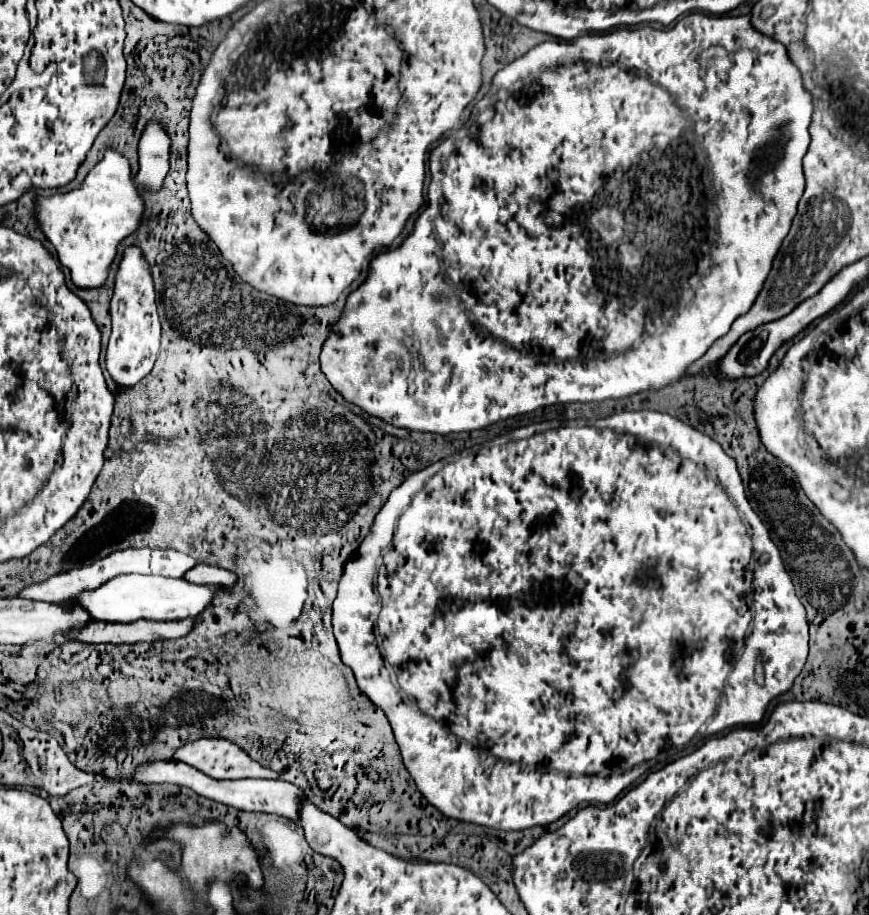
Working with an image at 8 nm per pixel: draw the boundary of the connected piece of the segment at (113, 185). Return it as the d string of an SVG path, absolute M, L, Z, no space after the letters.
M106 150L102 162L96 164L78 190L40 198L36 218L46 238L54 244L60 264L72 272L76 286L102 286L110 262L116 256L116 246L132 234L142 220L144 204L132 182L130 162L116 150Z

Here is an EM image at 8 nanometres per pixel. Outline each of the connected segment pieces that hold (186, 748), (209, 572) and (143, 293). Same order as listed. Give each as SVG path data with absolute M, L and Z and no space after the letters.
M198 738L194 742L186 742L184 746L180 746L174 752L174 760L178 762L186 762L192 768L204 772L210 778L218 778L218 780L238 780L238 778L278 778L276 772L272 772L270 768L260 766L258 762L254 762L240 746L236 746L230 740L224 738Z
M198 564L194 568L190 568L184 576L186 582L190 584L220 584L220 586L232 586L236 582L236 574L216 568L216 566L206 566L206 564Z
M126 246L116 270L114 296L110 300L112 334L106 348L106 370L118 386L134 386L150 374L160 348L160 318L156 312L156 291L150 264L138 246Z

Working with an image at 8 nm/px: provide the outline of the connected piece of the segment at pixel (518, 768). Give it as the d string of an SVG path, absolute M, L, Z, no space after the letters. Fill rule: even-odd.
M622 412L610 416L608 426L618 430L626 428L626 434L632 436L614 432L610 428L554 428L528 438L500 438L492 444L470 448L456 460L448 460L444 466L442 462L436 462L430 464L426 472L420 470L410 474L410 482L406 478L390 494L402 500L402 508L398 508L398 524L394 524L394 536L390 536L390 548L386 548L386 516L390 516L390 500L386 500L360 548L344 566L338 596L332 604L332 626L340 648L340 658L354 672L358 688L384 710L394 730L396 744L400 746L404 766L408 768L422 796L448 818L474 822L496 830L526 830L556 822L580 804L610 804L642 774L652 770L656 764L670 762L678 754L674 750L682 750L697 736L702 739L721 734L722 730L732 726L758 724L764 718L770 700L788 692L794 678L804 668L808 656L806 610L794 592L794 584L782 564L778 548L750 506L735 460L722 450L716 440L664 412ZM742 564L746 564L746 592L742 592ZM376 566L382 602L378 616Z

